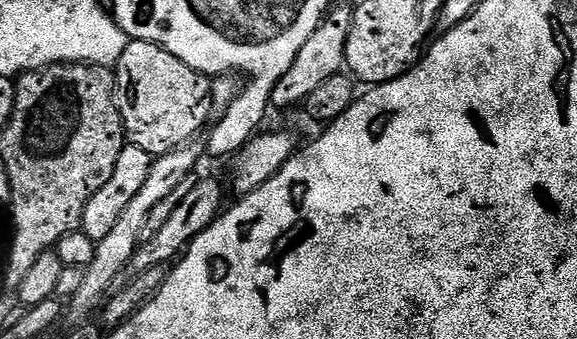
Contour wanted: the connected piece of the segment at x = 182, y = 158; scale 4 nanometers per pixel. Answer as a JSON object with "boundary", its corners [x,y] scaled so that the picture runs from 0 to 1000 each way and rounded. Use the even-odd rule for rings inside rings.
{"boundary":[[[334,431],[300,437],[289,454],[267,469],[262,507],[255,513],[255,537],[248,537],[241,572],[234,572],[234,587],[213,617],[213,631],[208,637],[206,655],[199,655],[192,690],[185,690],[185,702],[166,711],[165,761],[158,761],[158,773],[144,794],[144,832],[139,835],[137,855],[127,870],[125,888],[118,900],[118,929],[121,920],[133,941],[133,950],[140,950],[153,935],[147,929],[161,906],[165,906],[163,912],[170,906],[177,876],[196,850],[199,820],[217,796],[220,773],[227,773],[234,737],[244,717],[241,687],[248,678],[248,664],[255,658],[262,619],[274,596],[282,596],[282,584],[289,584],[289,572],[296,572],[296,560],[303,560],[303,549],[310,549],[310,537],[317,537],[317,525],[329,519],[340,484],[341,448]],[[168,882],[172,882],[170,897]]]}

